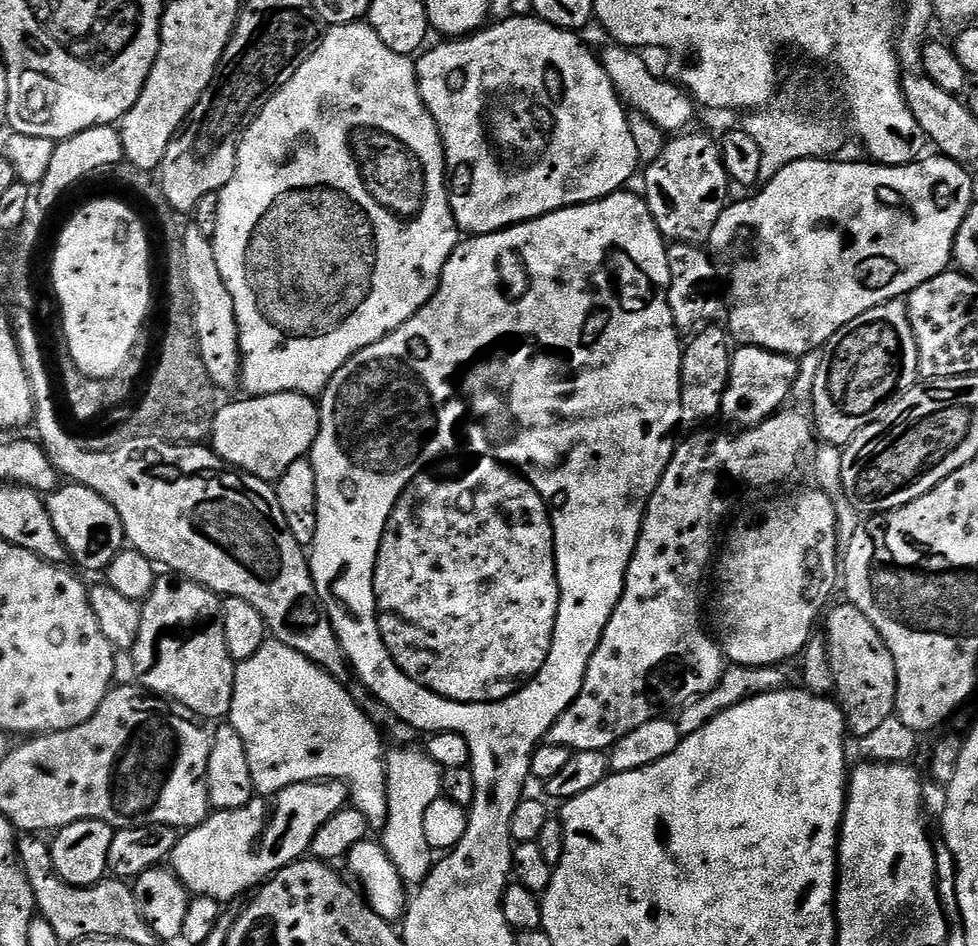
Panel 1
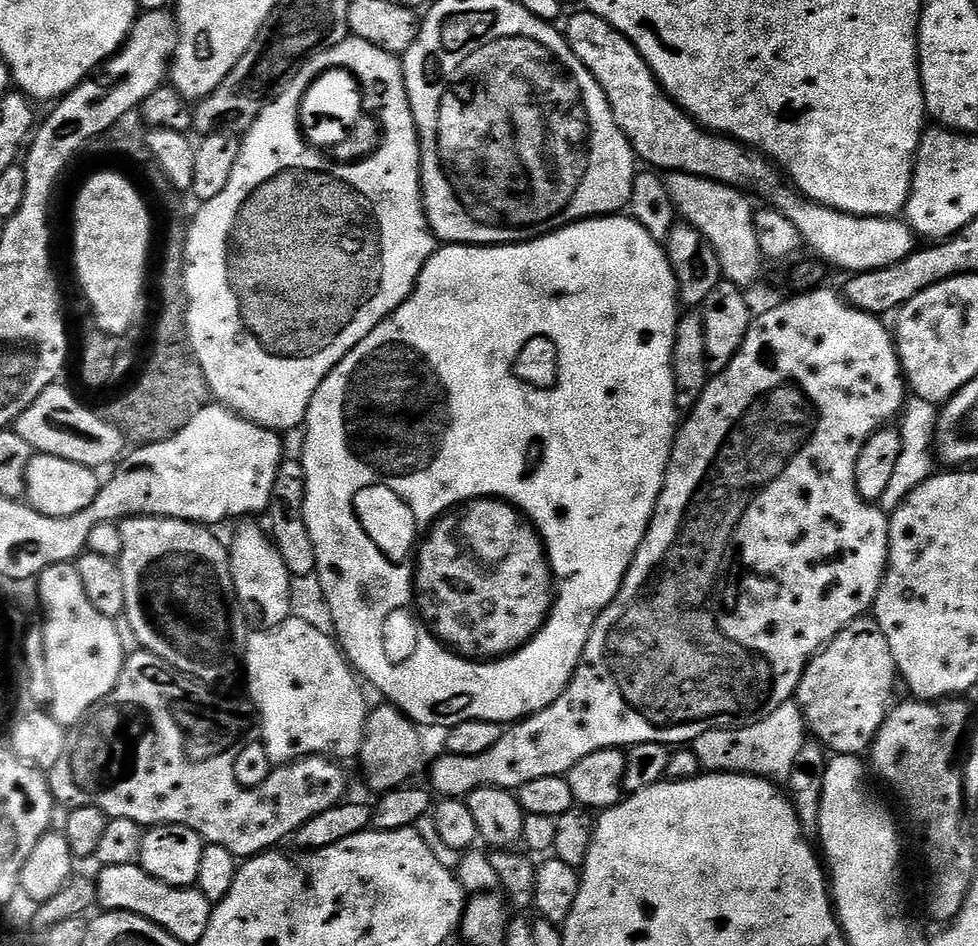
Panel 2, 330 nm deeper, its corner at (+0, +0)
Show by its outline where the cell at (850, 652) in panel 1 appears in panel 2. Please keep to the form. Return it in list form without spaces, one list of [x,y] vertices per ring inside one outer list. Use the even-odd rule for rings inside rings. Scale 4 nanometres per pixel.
[[[866,615],[850,622],[806,666],[794,700],[802,710],[807,731],[829,753],[863,757],[888,717],[895,684],[898,673],[890,642],[875,618]]]

